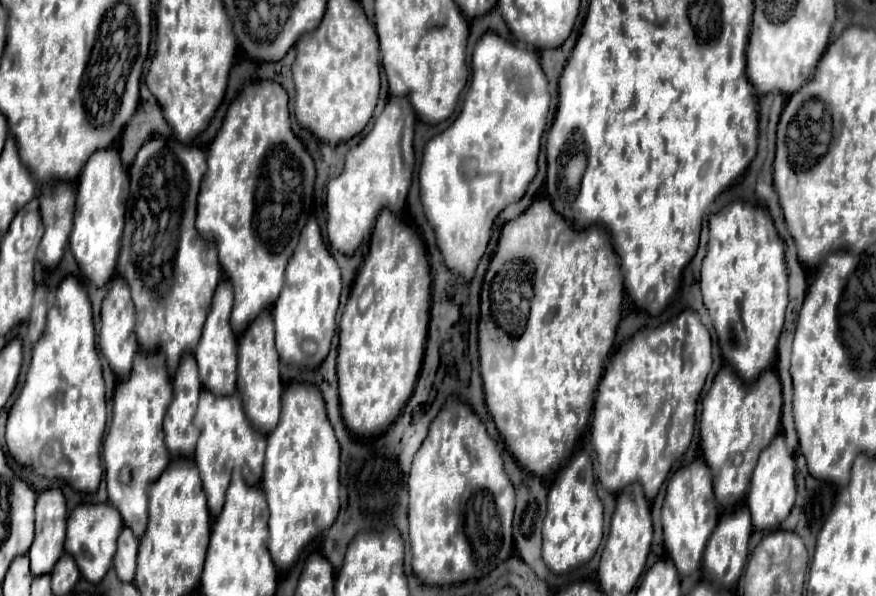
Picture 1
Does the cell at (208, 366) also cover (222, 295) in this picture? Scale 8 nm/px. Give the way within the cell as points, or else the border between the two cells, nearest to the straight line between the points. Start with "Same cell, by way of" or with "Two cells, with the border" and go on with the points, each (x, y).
Same cell, by way of (203, 356)

